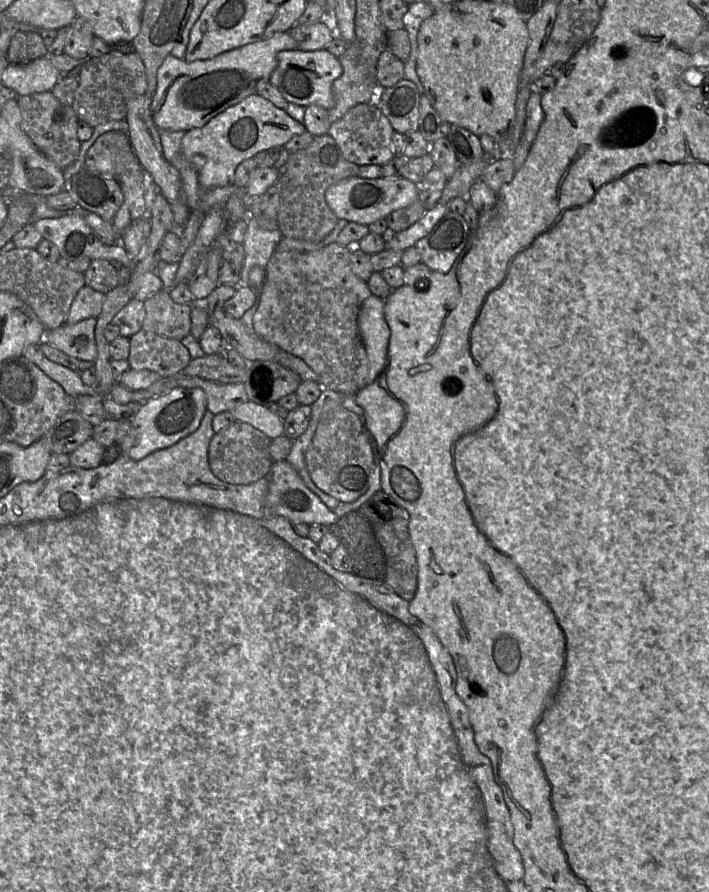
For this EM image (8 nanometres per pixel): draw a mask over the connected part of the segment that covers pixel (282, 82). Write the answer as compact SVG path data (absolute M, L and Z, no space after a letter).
M326 49L285 50L278 53L277 60L277 67L268 81L281 92L289 103L303 107L316 105L326 110L330 110L334 106L332 84L342 74L342 66L337 57Z

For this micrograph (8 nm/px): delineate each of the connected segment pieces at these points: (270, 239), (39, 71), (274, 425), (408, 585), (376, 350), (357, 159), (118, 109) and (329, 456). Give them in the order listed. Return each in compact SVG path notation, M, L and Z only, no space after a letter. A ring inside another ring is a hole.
M252 216L247 217L248 229L242 243L245 260L241 272L241 284L248 284L249 272L254 266L265 269L277 245L284 237L277 229L267 229Z
M47 53L24 64L9 64L2 75L2 83L20 97L38 92L51 92L61 76Z
M249 400L235 407L231 413L236 420L252 425L271 439L284 435L284 420L266 405Z
M385 497L379 501L370 498L359 507L357 511L367 517L378 542L384 550L386 562L385 582L389 584L399 596L410 602L414 598L418 586L416 551L409 533L409 513L406 509L399 508L399 506L393 502L392 497ZM376 502L385 502L389 505L392 510L392 518L390 520L382 520L377 516L375 513Z
M371 295L363 301L358 314L358 328L369 360L365 385L376 380L387 361L391 331L384 316L384 306L383 298Z
M374 103L359 104L331 124L330 135L339 146L344 158L358 166L383 166L394 156L392 135L394 129L389 120Z
M111 49L101 57L89 57L83 62L78 78L79 86L75 92L72 108L78 119L92 128L109 121L126 120L129 102L147 91L146 69L136 51L123 53Z
M323 388L319 398L311 405L311 421L315 428L312 429L314 437L305 454L305 462L310 477L318 488L342 502L353 502L362 496L369 488L371 477L375 468L375 451L368 438L368 429L363 425L357 414L349 409L349 405L340 406L345 401L347 394Z

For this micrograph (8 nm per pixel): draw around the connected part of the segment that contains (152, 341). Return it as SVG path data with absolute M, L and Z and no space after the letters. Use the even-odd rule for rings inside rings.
M143 328L129 338L131 369L150 370L161 377L182 371L191 361L188 349L180 340L160 336Z

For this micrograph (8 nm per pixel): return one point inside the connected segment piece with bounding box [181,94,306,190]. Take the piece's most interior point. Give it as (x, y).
(215, 150)

